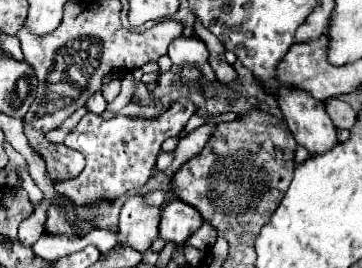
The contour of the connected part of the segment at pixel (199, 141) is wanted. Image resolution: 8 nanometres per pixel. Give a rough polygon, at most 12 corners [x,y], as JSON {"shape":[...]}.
{"shape":[[214,123],[186,133],[174,149],[164,175],[174,175],[198,155],[214,131]]}

